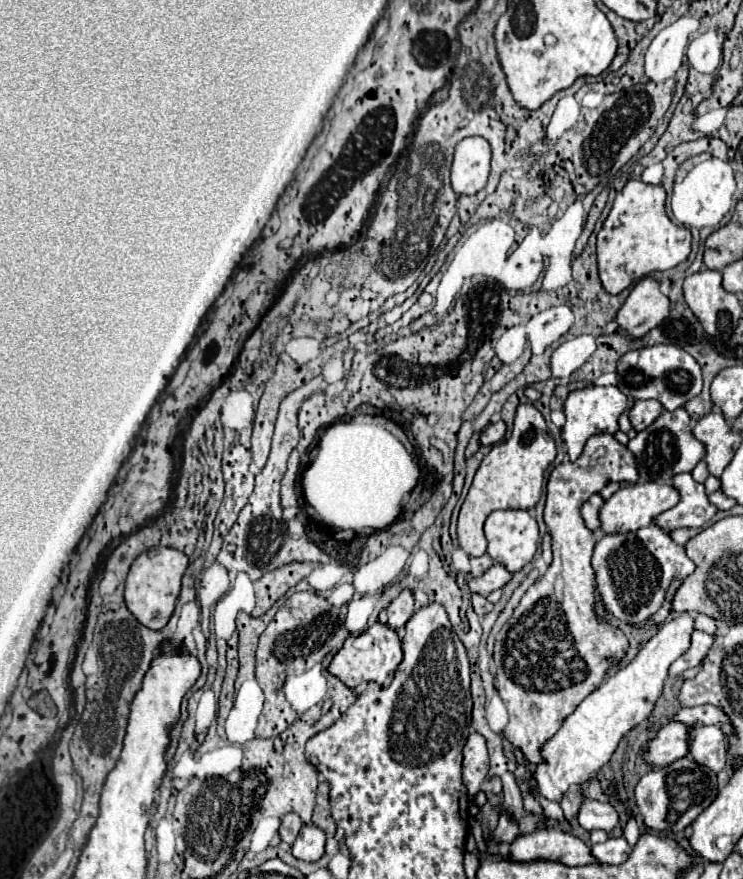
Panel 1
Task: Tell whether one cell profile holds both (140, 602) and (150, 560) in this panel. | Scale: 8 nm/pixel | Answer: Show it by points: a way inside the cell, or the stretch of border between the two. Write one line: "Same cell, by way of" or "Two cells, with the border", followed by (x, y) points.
Same cell, by way of (144, 581)

